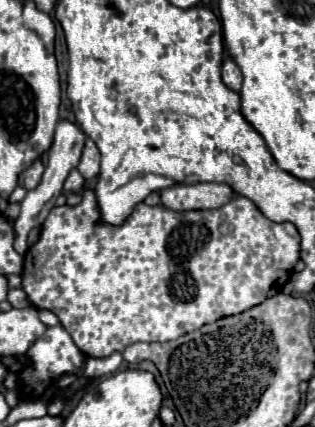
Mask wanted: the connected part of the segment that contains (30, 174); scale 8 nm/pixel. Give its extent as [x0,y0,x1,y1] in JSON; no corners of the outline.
[19,160,45,190]

